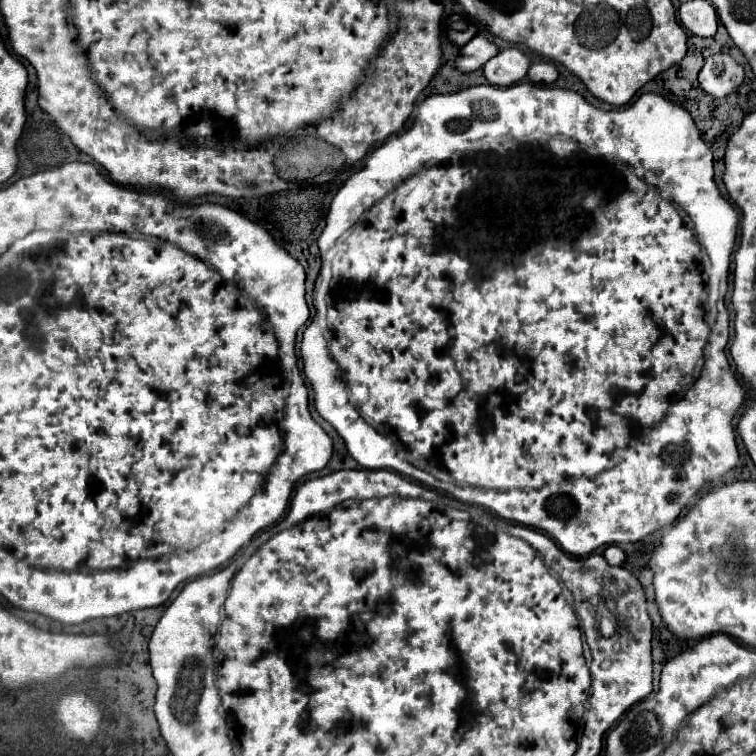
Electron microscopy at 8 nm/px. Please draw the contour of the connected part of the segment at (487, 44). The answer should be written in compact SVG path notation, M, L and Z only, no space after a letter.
M475 35L465 47L461 47L461 55L457 57L455 65L459 71L477 71L481 69L491 57L495 57L499 53L499 47L495 43L491 43L485 35Z

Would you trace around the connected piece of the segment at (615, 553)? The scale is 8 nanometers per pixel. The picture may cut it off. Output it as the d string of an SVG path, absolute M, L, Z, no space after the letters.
M609 545L609 547L605 549L603 557L605 557L611 565L621 565L621 563L625 561L625 553L623 553L623 549L617 547L617 545Z

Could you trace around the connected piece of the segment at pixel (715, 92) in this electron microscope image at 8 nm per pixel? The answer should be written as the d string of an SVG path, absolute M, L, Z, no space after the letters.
M715 53L705 59L699 71L699 85L713 97L727 97L743 81L743 67L727 53Z

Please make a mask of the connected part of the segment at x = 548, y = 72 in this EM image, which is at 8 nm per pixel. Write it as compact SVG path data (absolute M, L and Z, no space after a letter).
M541 61L541 63L533 63L527 77L533 81L533 83L553 83L557 79L557 67L549 61Z

